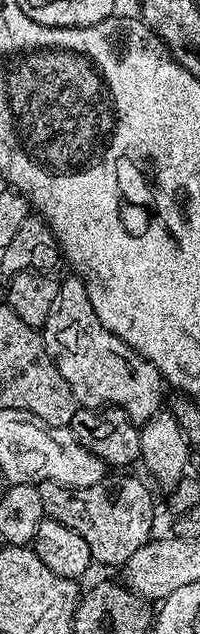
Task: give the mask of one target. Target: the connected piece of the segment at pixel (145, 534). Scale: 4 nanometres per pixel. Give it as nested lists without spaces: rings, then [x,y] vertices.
[[[106,475],[99,483],[95,483],[95,487],[83,487],[82,489],[72,489],[66,485],[60,485],[54,481],[45,481],[43,484],[37,486],[39,491],[39,499],[43,499],[43,511],[46,518],[50,521],[58,521],[63,523],[63,527],[71,527],[71,531],[76,531],[77,534],[83,535],[83,540],[86,541],[87,547],[91,547],[91,555],[94,562],[100,563],[102,561],[105,565],[117,565],[117,567],[124,566],[127,559],[131,559],[131,555],[135,555],[135,551],[139,551],[139,547],[143,547],[154,536],[153,533],[153,497],[149,494],[149,489],[137,477],[113,477],[113,475]]]

